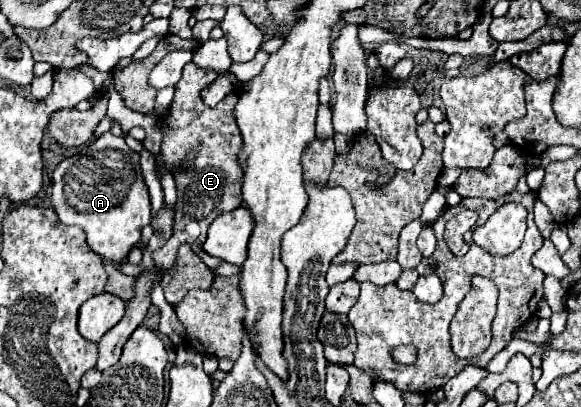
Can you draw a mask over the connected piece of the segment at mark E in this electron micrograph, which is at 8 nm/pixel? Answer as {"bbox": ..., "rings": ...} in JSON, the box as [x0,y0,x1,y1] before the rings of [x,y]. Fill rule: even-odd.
{"bbox":[152,61,244,271],"rings":[[[192,61],[184,65],[182,79],[176,85],[174,99],[168,107],[168,113],[158,119],[160,133],[164,135],[160,157],[156,163],[156,175],[162,179],[162,169],[166,167],[174,181],[178,199],[174,205],[174,225],[172,225],[172,237],[166,241],[166,245],[152,253],[154,263],[168,271],[176,265],[178,247],[190,245],[190,247],[202,247],[206,241],[206,233],[210,223],[226,213],[234,211],[236,207],[244,205],[242,201],[242,165],[238,161],[240,149],[242,149],[242,135],[234,121],[234,105],[238,101],[238,91],[230,91],[216,107],[208,107],[202,99],[202,89],[212,85],[216,81],[218,73],[204,71],[196,67]],[[190,153],[194,153],[194,167],[182,169],[182,163]]]}

